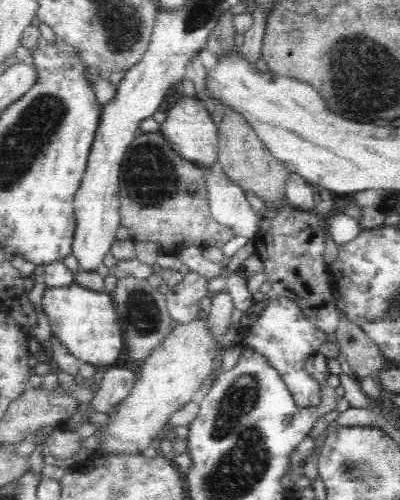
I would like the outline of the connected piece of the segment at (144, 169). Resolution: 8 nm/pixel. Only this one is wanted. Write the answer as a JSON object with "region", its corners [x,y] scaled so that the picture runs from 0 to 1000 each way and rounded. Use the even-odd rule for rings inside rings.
{"region":[[[398,260],[345,264],[320,292],[300,328],[298,394],[300,452],[310,452],[323,472],[340,484],[393,484],[405,500],[460,500],[470,492],[505,498],[520,492],[553,496],[588,474],[588,464],[545,448],[523,426],[510,338],[478,320],[455,316],[430,300],[425,286]]]}

